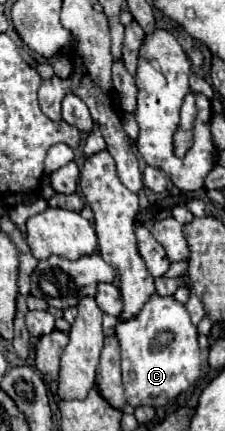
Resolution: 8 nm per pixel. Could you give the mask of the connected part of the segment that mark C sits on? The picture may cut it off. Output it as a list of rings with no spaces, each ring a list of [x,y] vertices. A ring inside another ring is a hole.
[[[152,294],[136,318],[120,320],[116,338],[120,342],[122,382],[130,406],[164,406],[198,380],[198,328],[190,322],[186,306],[174,296]]]

